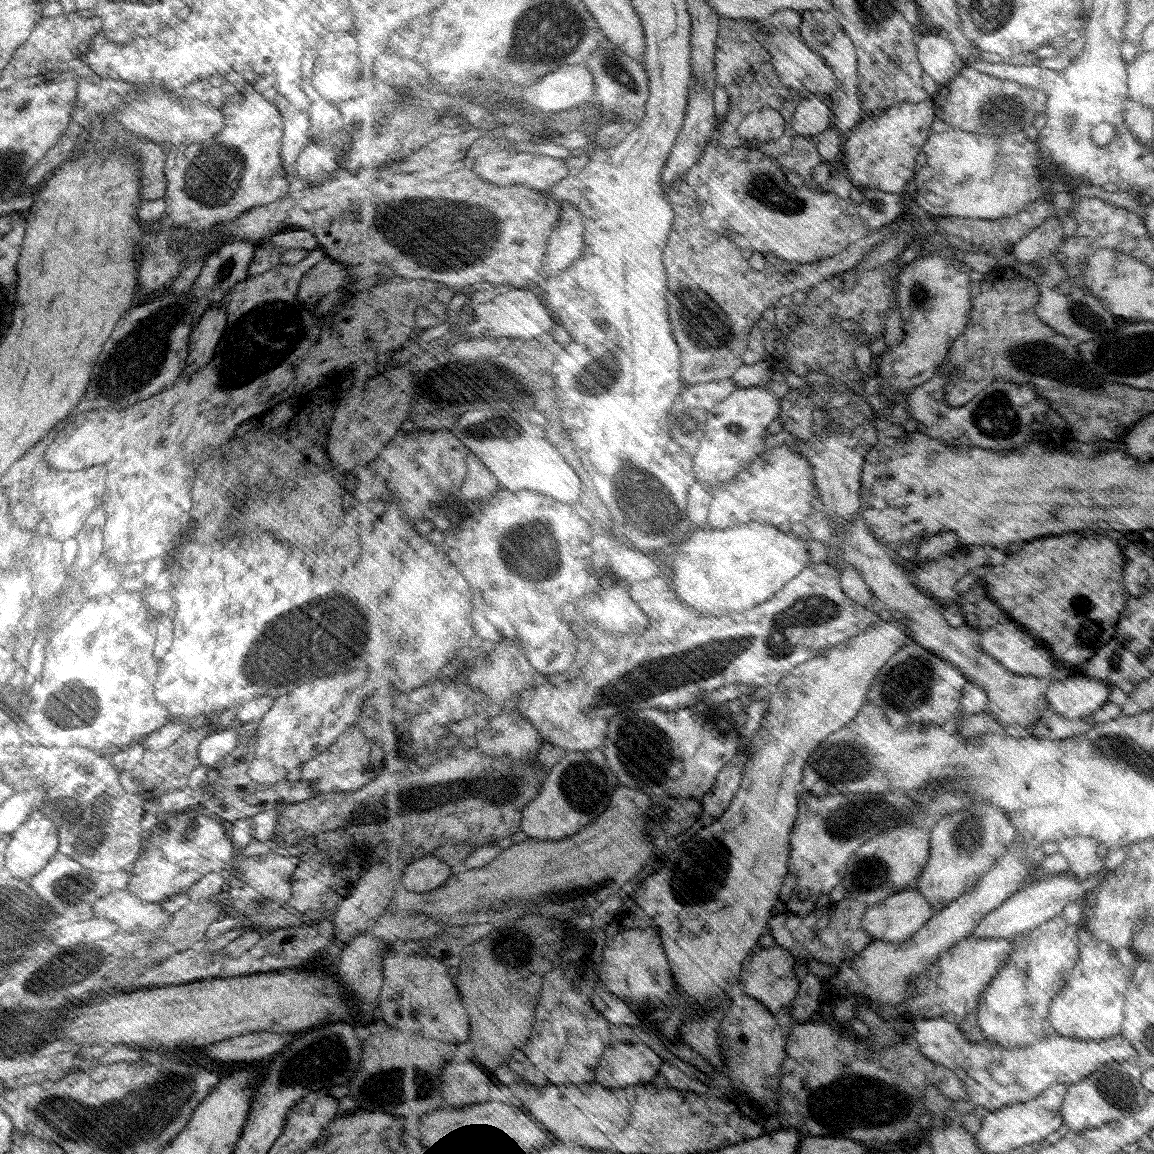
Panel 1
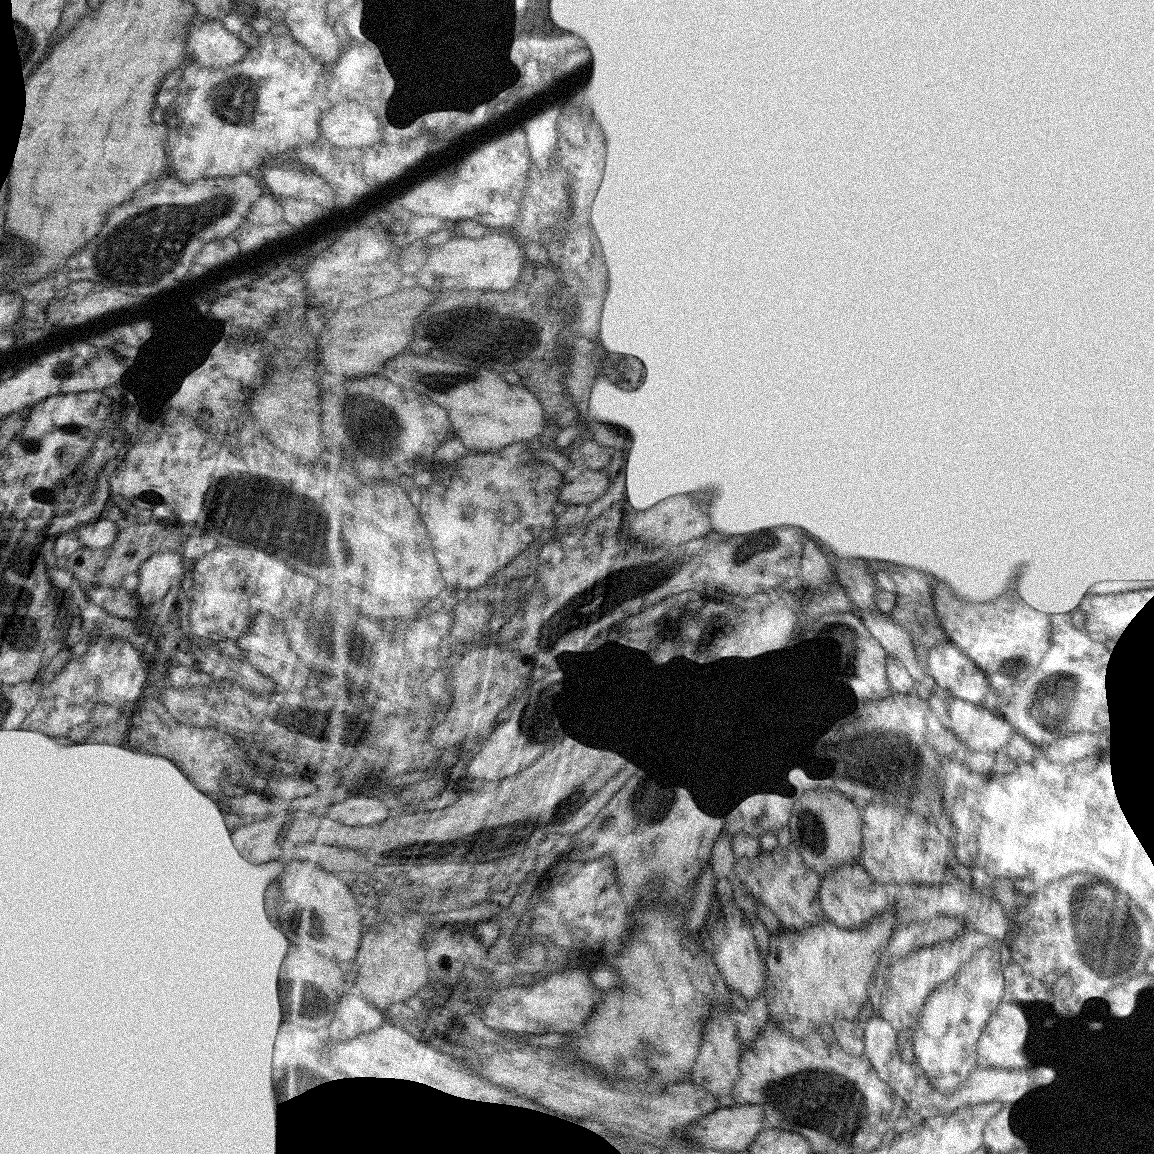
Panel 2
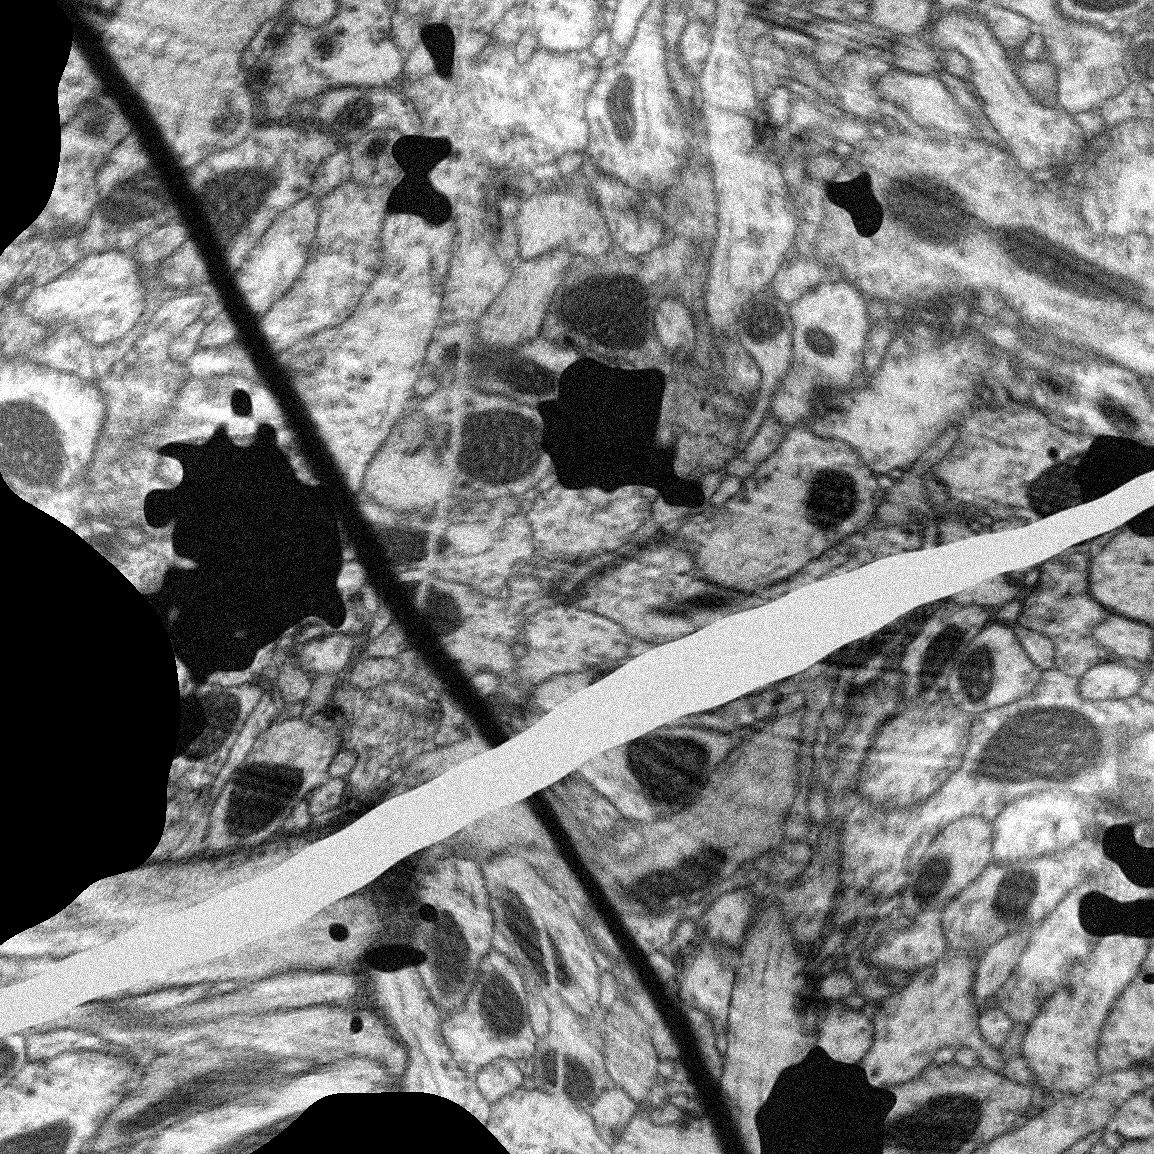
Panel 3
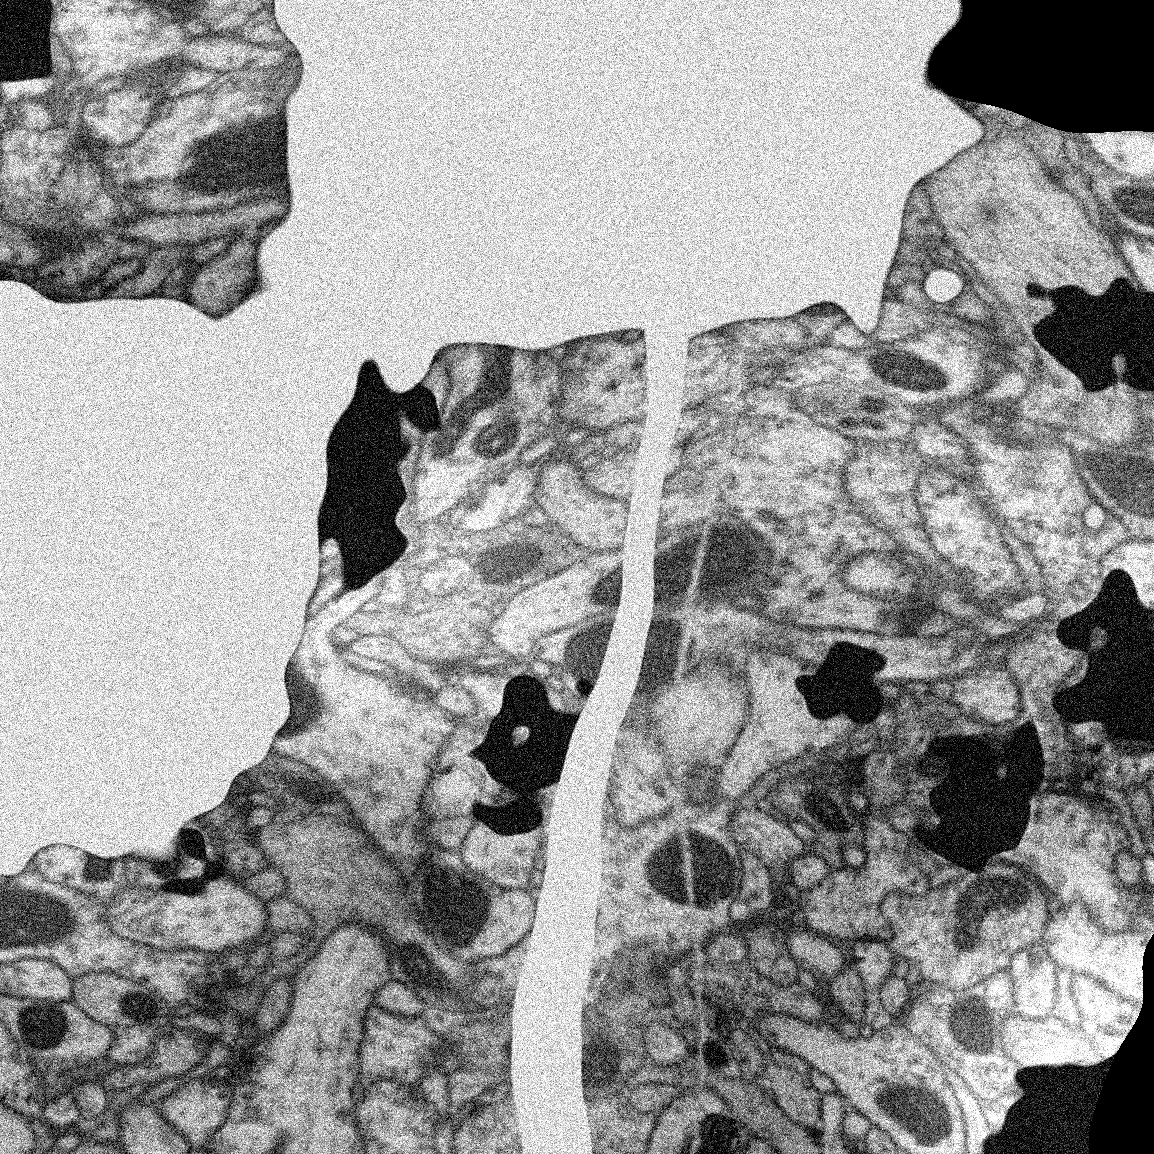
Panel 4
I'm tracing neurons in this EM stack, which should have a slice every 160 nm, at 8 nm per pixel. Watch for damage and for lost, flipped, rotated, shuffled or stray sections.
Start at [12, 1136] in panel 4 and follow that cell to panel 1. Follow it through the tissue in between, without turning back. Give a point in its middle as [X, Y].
[1014, 1010]

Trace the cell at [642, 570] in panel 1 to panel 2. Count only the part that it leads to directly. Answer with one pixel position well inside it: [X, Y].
[583, 487]

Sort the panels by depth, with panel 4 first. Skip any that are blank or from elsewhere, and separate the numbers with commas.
4, 3, 2, 1

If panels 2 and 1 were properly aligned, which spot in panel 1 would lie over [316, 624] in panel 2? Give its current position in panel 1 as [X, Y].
[366, 718]

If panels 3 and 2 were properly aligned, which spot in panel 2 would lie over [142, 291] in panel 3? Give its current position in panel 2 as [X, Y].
[51, 318]

